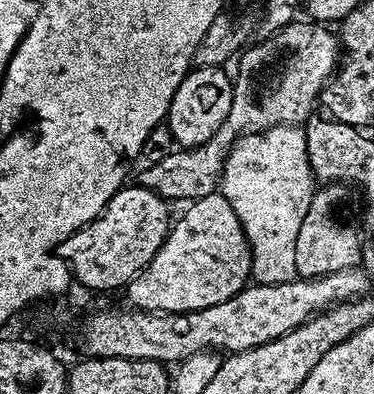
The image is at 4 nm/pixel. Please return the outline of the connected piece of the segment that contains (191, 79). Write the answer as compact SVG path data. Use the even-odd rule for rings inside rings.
M192 67L184 76L181 86L177 86L167 111L165 125L171 131L172 141L180 149L196 148L209 142L209 138L213 138L213 134L217 134L217 130L221 130L221 126L227 121L235 101L235 86L232 77L226 76L225 72L222 67Z

